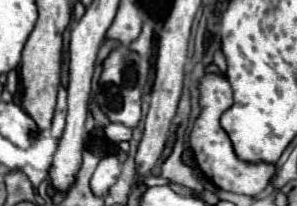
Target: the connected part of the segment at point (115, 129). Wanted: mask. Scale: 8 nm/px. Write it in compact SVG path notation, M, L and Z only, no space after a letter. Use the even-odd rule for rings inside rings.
M110 123L104 127L104 135L112 141L112 143L120 143L120 141L128 141L132 137L132 129L122 125L122 123Z

